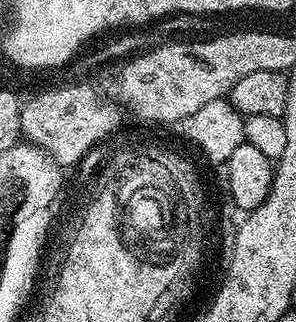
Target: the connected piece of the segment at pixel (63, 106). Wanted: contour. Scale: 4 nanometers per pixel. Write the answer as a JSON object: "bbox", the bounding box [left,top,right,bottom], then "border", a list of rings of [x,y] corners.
{"bbox":[20,85,116,161],"border":[[[64,85],[61,89],[48,89],[45,93],[36,93],[20,107],[20,131],[25,142],[39,148],[52,150],[60,161],[75,161],[80,153],[88,148],[97,137],[116,125],[115,109],[100,101],[90,86]]]}

